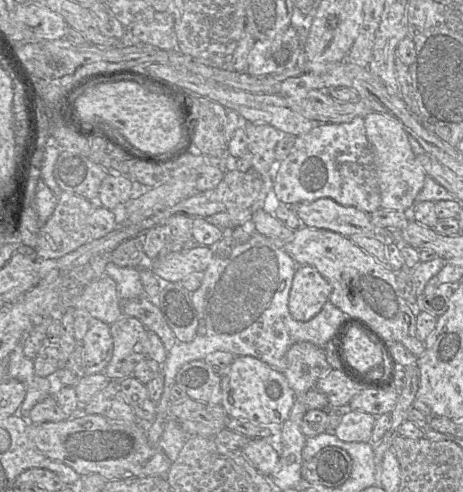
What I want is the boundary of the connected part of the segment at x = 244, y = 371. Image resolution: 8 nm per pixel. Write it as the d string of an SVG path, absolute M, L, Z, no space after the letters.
M236 356L229 370L221 376L220 406L230 418L259 424L283 424L294 405L296 394L284 373L253 356Z

